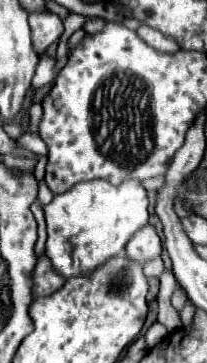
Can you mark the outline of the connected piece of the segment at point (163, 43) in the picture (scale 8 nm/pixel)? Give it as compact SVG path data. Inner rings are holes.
M139 26L137 28L137 34L149 44L149 46L153 46L155 50L161 50L161 52L177 52L179 50L179 44L173 40L173 38L169 38L169 36L165 36L165 34L161 34L161 32L157 32L155 28L149 28L149 26Z

